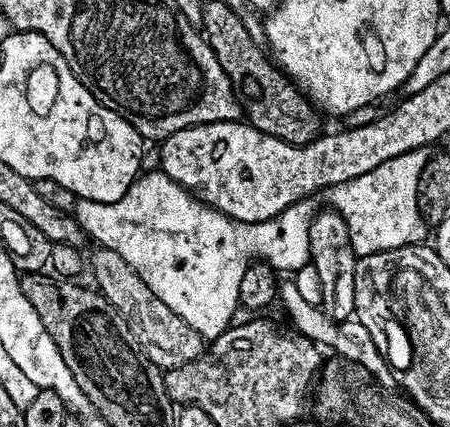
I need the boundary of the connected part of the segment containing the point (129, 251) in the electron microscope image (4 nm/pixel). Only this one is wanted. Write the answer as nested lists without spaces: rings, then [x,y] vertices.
[[[153,168],[150,174],[145,172],[138,176],[131,184],[131,188],[127,188],[127,192],[123,197],[114,202],[96,202],[86,198],[77,198],[75,217],[79,225],[85,229],[86,235],[92,241],[93,238],[97,241],[96,245],[98,247],[119,252],[119,256],[123,256],[123,260],[127,260],[127,264],[131,264],[131,268],[135,268],[139,272],[139,276],[145,281],[147,288],[151,288],[151,292],[155,292],[155,296],[159,296],[159,300],[163,300],[163,304],[167,304],[167,308],[171,308],[171,312],[175,312],[175,316],[179,316],[192,330],[199,332],[201,339],[212,340],[221,335],[223,331],[229,329],[234,321],[233,313],[239,310],[239,280],[243,280],[243,272],[248,268],[250,262],[260,260],[268,262],[274,268],[286,266],[289,272],[296,272],[299,268],[310,265],[308,229],[311,228],[315,213],[315,206],[312,206],[311,203],[312,201],[309,200],[296,202],[288,206],[281,214],[276,214],[273,218],[268,218],[262,222],[240,222],[214,210],[213,207],[202,202],[200,198],[196,198],[194,194],[184,190],[175,180],[171,180],[167,175],[161,173],[160,169]]]

